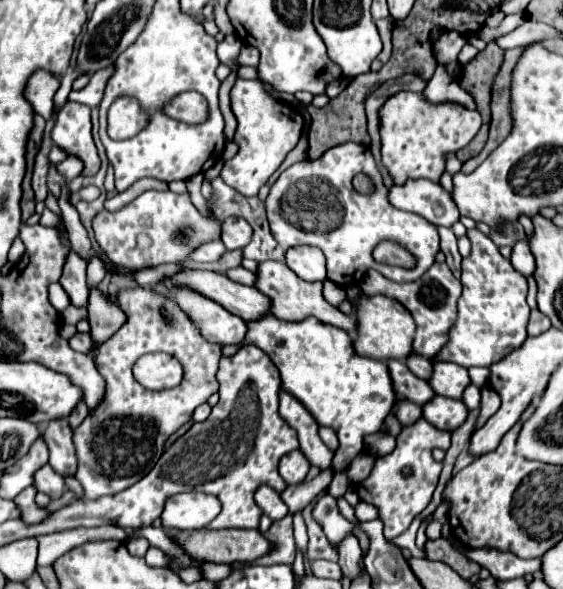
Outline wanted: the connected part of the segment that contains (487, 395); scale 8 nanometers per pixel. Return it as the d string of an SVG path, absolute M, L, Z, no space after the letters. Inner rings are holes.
M482 388L482 404L480 404L480 416L474 424L474 430L482 428L486 424L486 420L498 412L498 406L500 406L500 396L492 390L492 388Z

